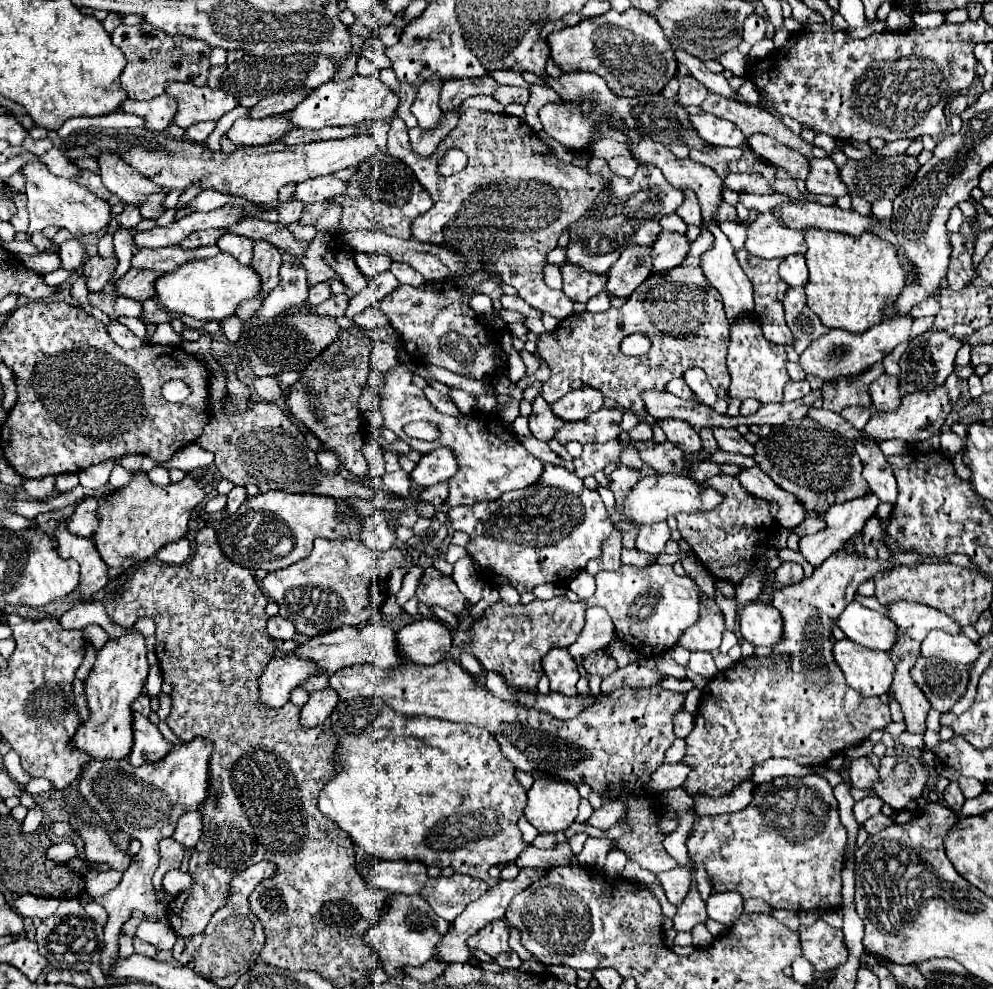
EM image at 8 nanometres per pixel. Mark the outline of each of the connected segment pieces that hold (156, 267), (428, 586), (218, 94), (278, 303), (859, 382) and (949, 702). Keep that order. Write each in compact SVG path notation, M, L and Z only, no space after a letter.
M168 246L168 248L142 248L136 250L130 264L132 268L146 268L146 270L154 270L154 272L170 272L174 268L178 268L180 264L184 264L186 260L194 260L194 258L212 258L216 256L220 250L218 246L206 246L206 248L198 248L198 250L182 250L180 246Z
M426 568L416 592L430 592L430 606L446 608L456 616L466 610L466 598L458 590L452 576L444 576L434 568Z
M168 82L166 94L178 104L172 124L180 128L188 128L202 120L220 120L226 112L238 106L232 96L226 96L226 92L208 86Z
M282 262L280 284L266 296L256 316L266 316L266 318L276 316L292 304L302 304L306 302L308 290L310 290L310 284L308 284L306 268L294 262Z
M882 362L874 364L868 368L868 372L862 372L858 376L840 376L832 382L822 384L822 398L824 398L824 408L832 412L842 412L848 406L862 406L862 408L872 408L872 398L870 398L870 384L884 374Z
M920 656L910 674L930 706L940 714L950 712L968 686L968 668L962 668L962 664L950 668L946 662L934 658Z

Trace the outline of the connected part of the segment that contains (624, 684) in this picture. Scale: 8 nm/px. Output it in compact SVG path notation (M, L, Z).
M628 664L624 668L618 668L618 672L606 676L602 680L602 692L612 692L618 688L648 688L654 686L660 678L660 670L650 670L640 664Z

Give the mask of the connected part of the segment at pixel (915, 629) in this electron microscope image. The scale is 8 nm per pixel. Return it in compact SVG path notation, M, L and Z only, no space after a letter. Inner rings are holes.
M890 602L886 604L886 616L898 626L898 630L912 640L924 640L930 630L944 630L946 634L958 634L960 628L950 616L914 602Z

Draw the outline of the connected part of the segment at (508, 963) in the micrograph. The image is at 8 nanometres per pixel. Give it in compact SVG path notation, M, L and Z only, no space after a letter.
M508 950L508 952L498 954L494 960L496 960L496 964L500 964L502 968L512 968L512 970L518 970L518 968L522 966L522 960L520 960L520 956L518 956L514 950Z

